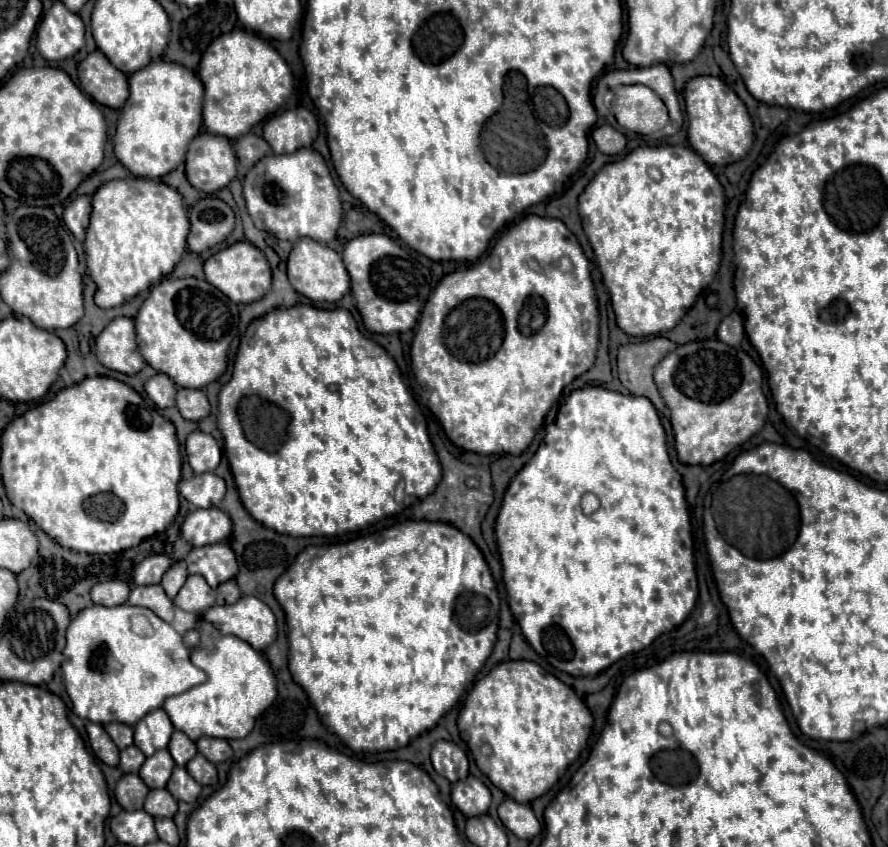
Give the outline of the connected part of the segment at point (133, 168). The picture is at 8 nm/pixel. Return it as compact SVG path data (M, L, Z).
M165 59L149 63L129 77L129 99L117 121L113 151L117 159L135 175L161 179L177 169L187 153L189 141L201 129L203 83L193 71L167 63Z

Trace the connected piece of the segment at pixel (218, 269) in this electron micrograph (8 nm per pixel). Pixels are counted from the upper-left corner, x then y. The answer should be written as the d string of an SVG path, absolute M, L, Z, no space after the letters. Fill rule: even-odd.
M249 241L235 243L205 261L205 279L219 287L233 303L253 303L261 299L271 287L271 269L265 255Z

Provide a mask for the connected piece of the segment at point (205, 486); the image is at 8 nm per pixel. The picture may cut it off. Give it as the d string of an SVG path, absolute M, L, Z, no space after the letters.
M215 473L193 475L179 483L179 493L195 507L217 507L225 497L225 481Z

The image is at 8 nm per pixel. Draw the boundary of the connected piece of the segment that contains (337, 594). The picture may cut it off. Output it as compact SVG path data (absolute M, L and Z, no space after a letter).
M405 521L405 523L401 523L401 525L395 525L395 527L391 527L389 531L385 531L385 535L381 537L381 541L377 539L377 537L359 537L359 539L351 539L351 541L347 541L347 543L337 543L337 545L325 545L325 553L317 553L317 549L305 549L303 553L299 553L297 555L297 559L295 559L295 563L275 581L275 597L277 597L277 601L281 603L281 607L285 609L285 615L287 615L287 629L289 629L289 671L291 671L291 675L293 675L293 681L299 685L299 687L303 687L303 691L307 693L307 697L309 697L309 701L313 703L313 707L317 709L317 715L319 715L319 719L321 719L321 723L331 731L331 733L335 733L349 749L353 749L353 751L363 751L363 753L383 753L383 751L395 751L395 749L403 749L405 745L409 745L409 741L411 739L415 739L415 737L419 737L419 735L423 735L425 731L429 731L429 729L433 729L435 725L437 725L437 721L461 699L461 695L469 689L469 685L475 681L475 675L477 675L477 671L483 667L483 663L485 663L485 659L491 655L491 651L493 651L493 645L495 645L495 637L497 637L497 615L499 615L499 599L497 599L497 591L495 591L495 583L493 583L493 577L491 577L491 571L489 571L489 567L487 567L487 563L485 563L485 559L483 559L483 555L481 555L481 551L477 549L477 545L465 535L465 533L461 533L459 529L455 529L453 525L449 525L449 523L431 523L431 521Z

